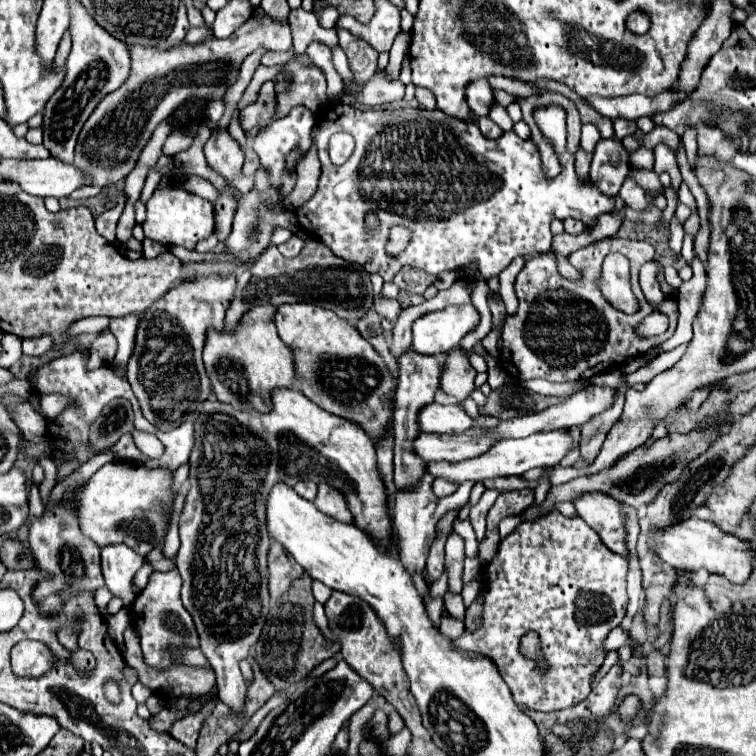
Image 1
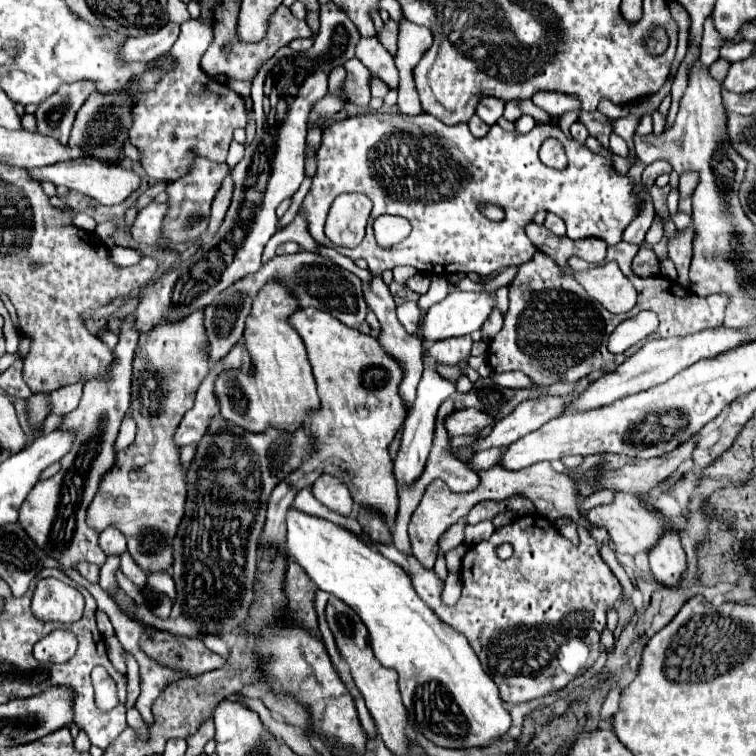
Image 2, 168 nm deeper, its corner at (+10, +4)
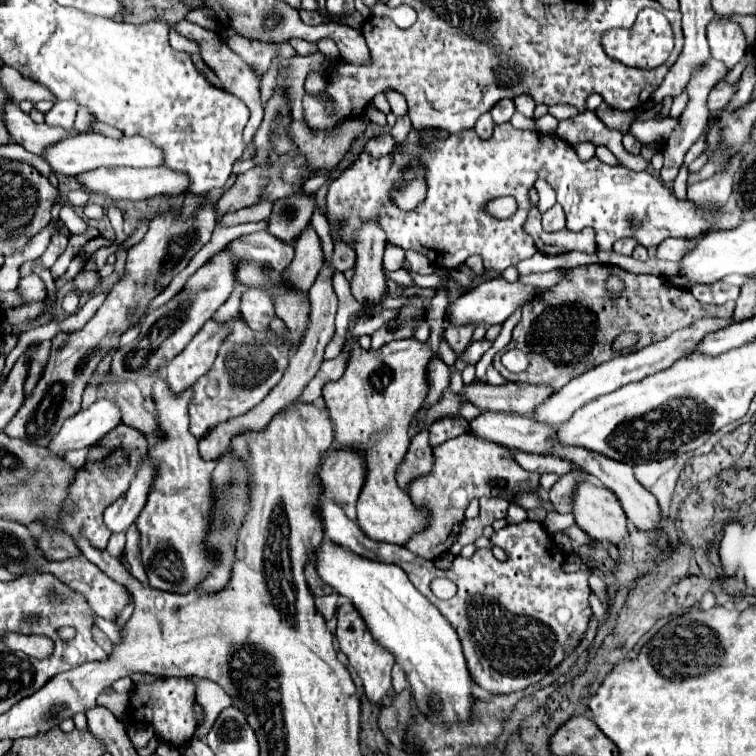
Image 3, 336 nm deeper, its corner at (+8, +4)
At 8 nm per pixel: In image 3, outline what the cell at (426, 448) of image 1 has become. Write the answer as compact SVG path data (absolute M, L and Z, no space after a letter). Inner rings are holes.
M698 320L696 324L692 324L692 328L684 328L684 332L674 332L672 336L668 336L668 340L650 344L648 348L636 350L636 352L632 352L628 356L612 358L608 364L600 364L600 368L592 368L592 370L584 372L582 376L572 378L562 390L554 392L548 400L544 400L540 406L536 406L536 410L530 414L530 418L540 422L540 424L556 428L564 420L568 420L578 408L582 408L584 404L592 402L594 398L598 398L602 394L608 394L608 392L614 392L616 388L620 388L620 386L624 386L628 382L636 382L636 380L642 380L642 378L646 378L650 374L656 374L658 370L670 368L680 358L680 352L684 352L680 348L680 344L688 344L688 342L692 344L692 340L698 340L700 336L704 336L704 332L714 332L716 328L722 328L724 324L730 324L730 320Z

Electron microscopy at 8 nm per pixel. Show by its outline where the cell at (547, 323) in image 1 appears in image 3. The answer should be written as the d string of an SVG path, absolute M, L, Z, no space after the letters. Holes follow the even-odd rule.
M582 264L582 266L574 266L574 268L564 268L562 270L562 280L548 288L542 296L538 296L540 300L534 302L532 306L532 312L534 312L534 320L530 326L524 326L524 324L518 324L512 332L512 340L506 348L518 348L522 350L524 354L530 356L530 368L526 372L520 372L520 374L512 374L508 372L502 362L500 362L500 356L504 354L504 350L500 350L496 356L494 356L494 368L506 378L506 380L512 380L512 382L528 382L528 384L546 384L546 386L552 386L554 390L560 390L564 384L568 384L572 378L596 368L598 364L602 362L608 362L612 360L614 354L612 352L612 342L618 334L622 332L638 332L640 334L640 340L636 346L620 352L620 354L628 354L632 350L640 350L644 346L650 346L658 340L664 340L666 336L670 336L672 332L676 330L682 330L682 328L688 328L692 326L696 320L700 318L724 318L724 320L730 320L732 316L732 310L734 310L734 302L726 302L722 306L716 306L716 304L702 304L698 302L690 290L686 288L676 288L672 286L666 278L660 278L660 276L652 276L652 274L634 274L634 272L628 272L620 266L614 266L614 264ZM616 270L622 270L622 278L626 282L626 292L624 296L616 298L616 300L610 300L608 294L606 294L606 288L602 288L604 280L608 274L614 274Z

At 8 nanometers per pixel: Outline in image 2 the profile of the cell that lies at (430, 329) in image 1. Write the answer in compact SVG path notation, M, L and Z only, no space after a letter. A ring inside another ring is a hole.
M452 288L450 294L442 302L434 304L428 310L428 314L424 318L424 324L418 330L418 334L428 342L436 342L436 340L442 340L442 338L452 338L452 336L472 334L472 332L482 328L482 324L488 320L494 306L496 306L496 298L492 294L488 294L488 292L460 292L460 290Z

